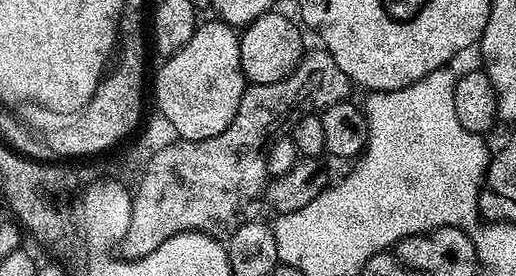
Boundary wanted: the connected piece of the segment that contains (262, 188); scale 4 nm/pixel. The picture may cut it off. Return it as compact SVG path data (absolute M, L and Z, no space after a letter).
M323 50L309 51L300 59L300 65L289 76L282 78L282 82L248 84L230 126L226 126L222 134L214 134L214 138L184 140L177 148L164 148L164 152L160 152L160 156L152 160L152 168L138 176L140 185L134 188L132 221L129 233L118 247L119 255L126 260L137 260L150 254L150 250L158 250L158 246L162 246L162 242L166 242L168 238L174 238L183 232L201 232L224 242L234 234L234 230L238 230L238 226L257 219L261 215L260 204L262 208L270 179L265 153L261 150L259 152L259 148L265 147L269 139L268 131L279 122L280 116L286 115L295 106L296 99L311 88L312 104L316 107L313 109L316 110L345 103L351 97L348 95L354 91L352 81L346 74L342 74L338 62L334 62L331 54Z

